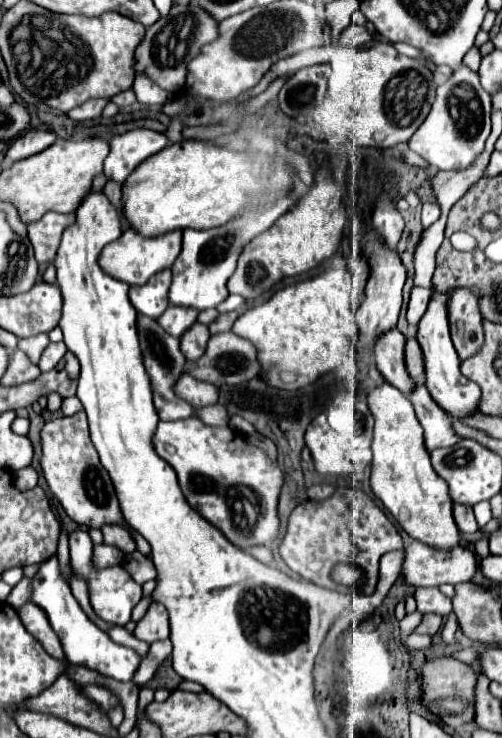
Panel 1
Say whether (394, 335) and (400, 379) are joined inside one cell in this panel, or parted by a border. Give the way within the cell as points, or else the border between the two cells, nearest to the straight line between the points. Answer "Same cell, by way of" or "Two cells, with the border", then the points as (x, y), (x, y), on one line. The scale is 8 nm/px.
Same cell, by way of (397, 358)

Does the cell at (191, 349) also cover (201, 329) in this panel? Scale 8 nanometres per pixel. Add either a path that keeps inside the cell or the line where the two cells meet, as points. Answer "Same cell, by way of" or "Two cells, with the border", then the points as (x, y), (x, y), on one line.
Same cell, by way of (186, 343)

